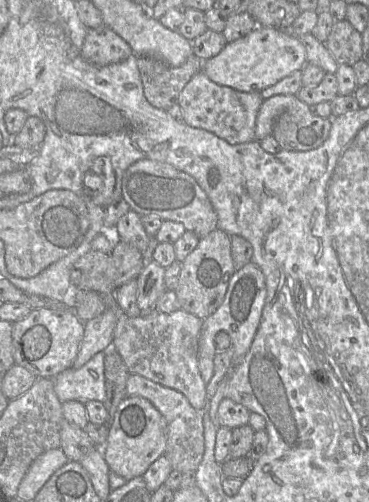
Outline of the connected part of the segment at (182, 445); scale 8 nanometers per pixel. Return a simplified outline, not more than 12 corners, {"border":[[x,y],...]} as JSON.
{"border":[[129,374],[126,396],[149,400],[167,424],[163,455],[180,473],[204,454],[204,411],[179,391]]}

